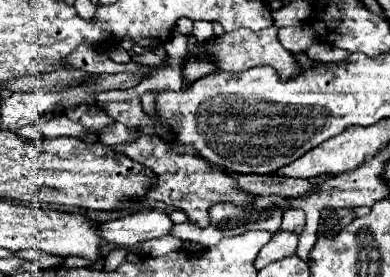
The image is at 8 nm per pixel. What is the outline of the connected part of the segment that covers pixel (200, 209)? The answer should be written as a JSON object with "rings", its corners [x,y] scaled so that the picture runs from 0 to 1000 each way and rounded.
{"rings":[[[359,354],[308,361],[308,368],[267,368],[256,390],[292,440],[318,448],[328,469],[354,469],[354,491],[344,505],[333,505],[328,520],[292,527],[292,549],[318,556],[318,563],[359,585],[364,599],[385,606],[390,621],[400,621],[395,671],[359,722],[364,744],[395,758],[405,729],[421,729],[436,751],[467,758],[482,780],[482,801],[492,801],[492,809],[503,809],[513,823],[528,823],[528,816],[538,816],[538,780],[533,780],[538,744],[564,736],[564,729],[585,729],[585,736],[605,736],[605,744],[631,751],[631,744],[651,736],[656,708],[615,686],[610,664],[605,664],[605,650],[574,606],[564,606],[559,592],[544,592],[544,585],[523,578],[518,563],[503,563],[503,556],[456,556],[446,542],[441,513],[431,513],[415,491],[405,491],[400,469],[395,469],[400,433],[385,426],[369,404],[369,390],[359,375]]]}

